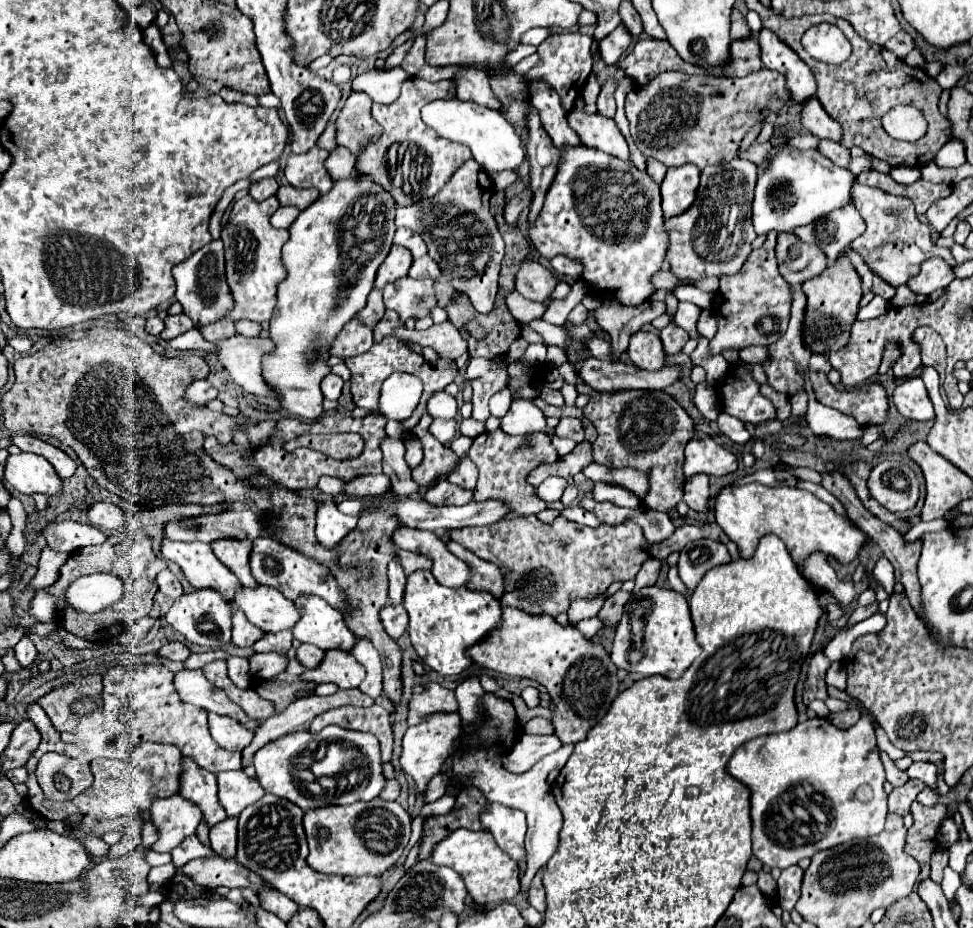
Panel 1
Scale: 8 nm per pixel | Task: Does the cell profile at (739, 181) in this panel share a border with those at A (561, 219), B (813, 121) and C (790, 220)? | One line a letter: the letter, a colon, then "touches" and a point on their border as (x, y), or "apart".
A: touches (667, 238)
B: apart
C: touches (751, 205)

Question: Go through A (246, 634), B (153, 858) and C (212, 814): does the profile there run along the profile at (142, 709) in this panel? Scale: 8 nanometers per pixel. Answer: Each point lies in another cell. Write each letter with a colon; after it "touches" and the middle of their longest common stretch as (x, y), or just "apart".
A: apart
B: apart
C: touches (198, 764)

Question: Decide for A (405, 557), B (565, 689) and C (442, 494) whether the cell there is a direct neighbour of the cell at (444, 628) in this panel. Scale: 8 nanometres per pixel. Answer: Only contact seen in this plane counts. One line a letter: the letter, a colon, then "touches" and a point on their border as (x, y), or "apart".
A: touches (418, 569)
B: touches (483, 637)
C: apart

